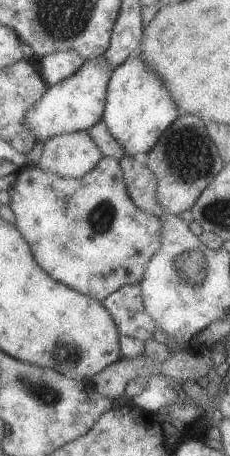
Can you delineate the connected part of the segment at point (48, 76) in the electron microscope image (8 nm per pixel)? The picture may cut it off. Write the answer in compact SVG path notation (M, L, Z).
M74 50L54 52L41 57L38 61L40 76L48 87L68 78L68 75L74 74L84 64L84 58Z

